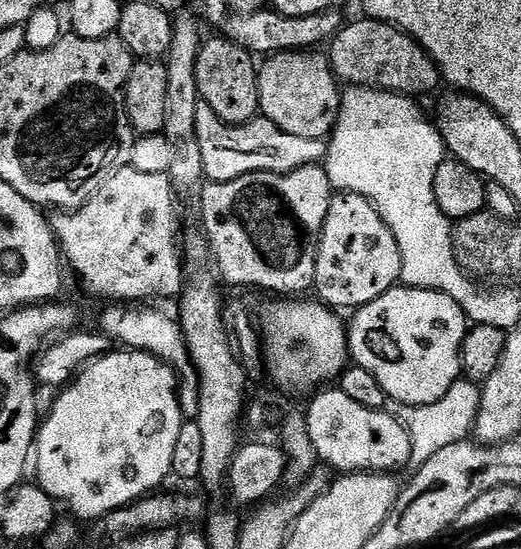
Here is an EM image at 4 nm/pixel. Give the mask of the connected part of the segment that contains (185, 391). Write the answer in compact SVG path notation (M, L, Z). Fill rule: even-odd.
M108 307L100 317L99 328L105 337L112 338L113 342L122 344L132 351L150 353L153 357L163 361L164 364L172 366L178 374L178 392L180 394L180 406L185 418L196 417L196 412L200 406L200 381L196 378L196 368L192 366L192 361L188 358L188 348L184 342L184 332L179 324L172 321L164 313L159 313L152 307Z

